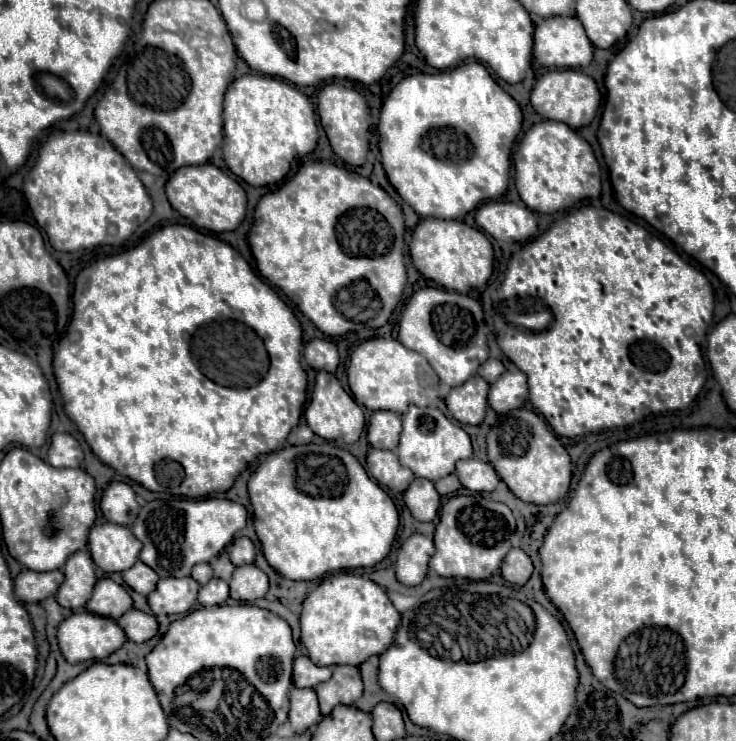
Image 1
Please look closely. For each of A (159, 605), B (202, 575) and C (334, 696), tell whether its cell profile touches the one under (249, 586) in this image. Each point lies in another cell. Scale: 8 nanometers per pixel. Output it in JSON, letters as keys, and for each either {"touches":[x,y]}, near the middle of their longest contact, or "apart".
{"A":"apart","B":"apart","C":"apart"}

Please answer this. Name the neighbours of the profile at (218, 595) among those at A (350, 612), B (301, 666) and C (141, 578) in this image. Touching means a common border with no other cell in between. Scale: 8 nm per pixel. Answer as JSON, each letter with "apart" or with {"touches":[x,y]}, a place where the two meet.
{"A":"apart","B":"apart","C":"apart"}

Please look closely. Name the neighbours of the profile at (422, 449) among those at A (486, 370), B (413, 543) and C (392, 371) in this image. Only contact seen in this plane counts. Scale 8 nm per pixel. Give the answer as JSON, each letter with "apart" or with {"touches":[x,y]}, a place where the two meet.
{"A":"apart","B":"apart","C":{"touches":[418,406]}}

